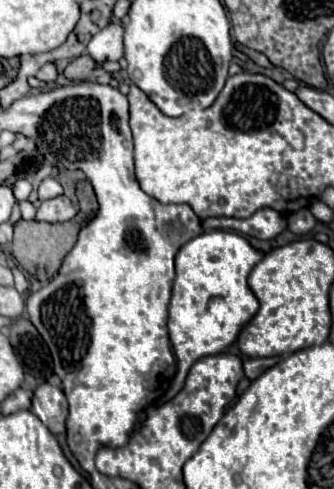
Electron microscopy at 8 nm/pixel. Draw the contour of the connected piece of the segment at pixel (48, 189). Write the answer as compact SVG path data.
M45 178L41 182L41 186L37 188L39 192L39 200L49 200L49 198L55 198L55 196L61 196L63 194L63 188L57 180L51 180L51 178Z

